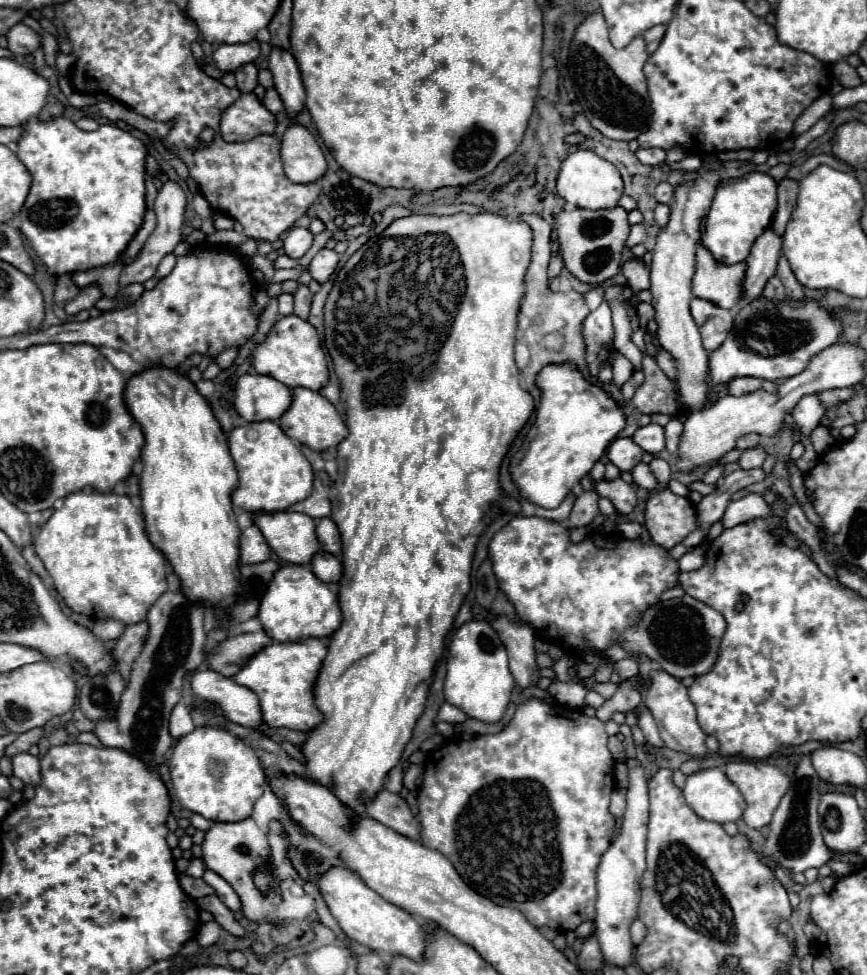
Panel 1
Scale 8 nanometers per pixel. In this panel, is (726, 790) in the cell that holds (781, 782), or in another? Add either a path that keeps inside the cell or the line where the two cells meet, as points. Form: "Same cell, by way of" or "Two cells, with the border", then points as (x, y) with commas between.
Two cells, with the border (723, 768), (727, 778), (737, 786), (745, 799), (746, 808), (741, 822)

